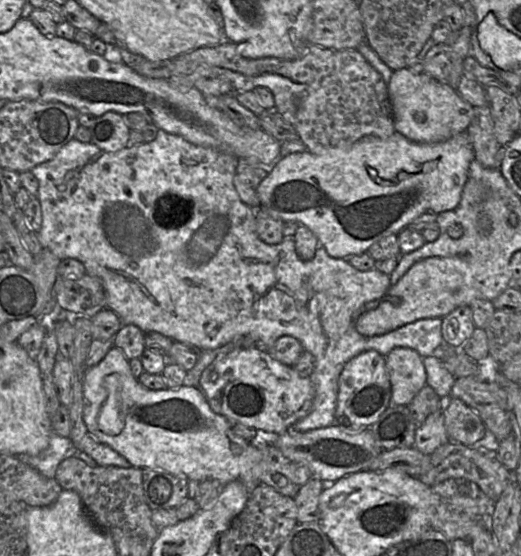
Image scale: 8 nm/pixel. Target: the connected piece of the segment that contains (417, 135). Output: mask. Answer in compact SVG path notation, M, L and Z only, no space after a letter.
M407 68L394 70L388 84L396 132L408 140L434 144L464 133L474 116L474 107L465 102L448 83L427 75L414 74Z

